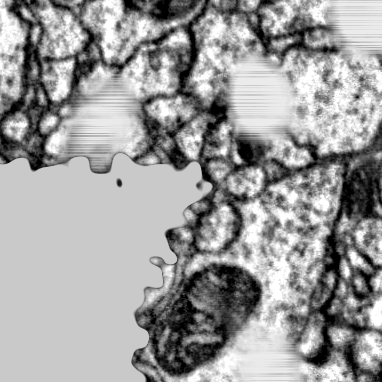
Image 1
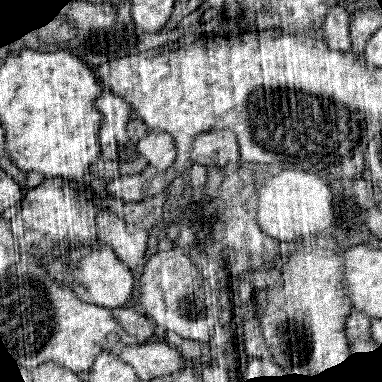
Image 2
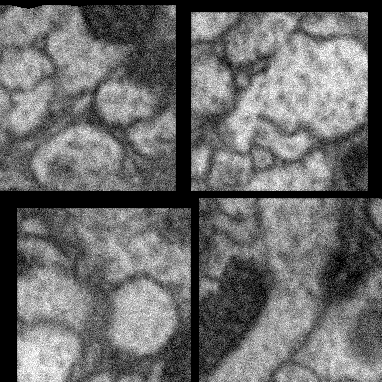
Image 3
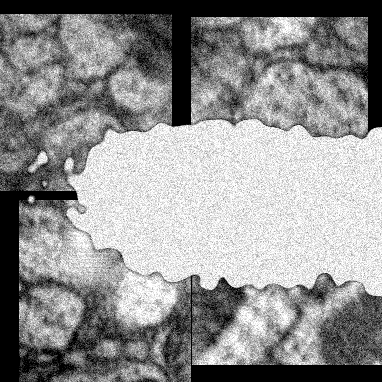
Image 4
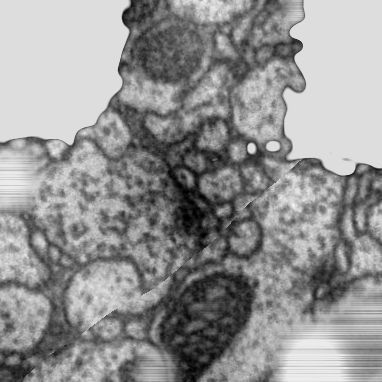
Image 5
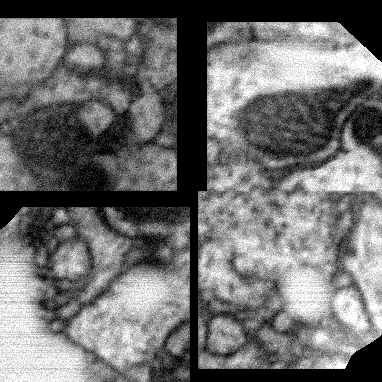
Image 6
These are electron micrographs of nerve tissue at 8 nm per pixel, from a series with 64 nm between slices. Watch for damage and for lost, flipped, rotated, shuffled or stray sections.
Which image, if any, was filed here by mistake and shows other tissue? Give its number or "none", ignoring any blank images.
none

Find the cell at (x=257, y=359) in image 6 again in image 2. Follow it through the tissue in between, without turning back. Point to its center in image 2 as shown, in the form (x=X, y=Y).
(x=112, y=381)

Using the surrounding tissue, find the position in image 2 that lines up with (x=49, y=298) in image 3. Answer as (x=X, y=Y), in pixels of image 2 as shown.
(x=317, y=299)

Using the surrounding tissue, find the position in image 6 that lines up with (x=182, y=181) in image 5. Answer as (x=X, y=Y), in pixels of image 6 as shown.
(x=140, y=44)

